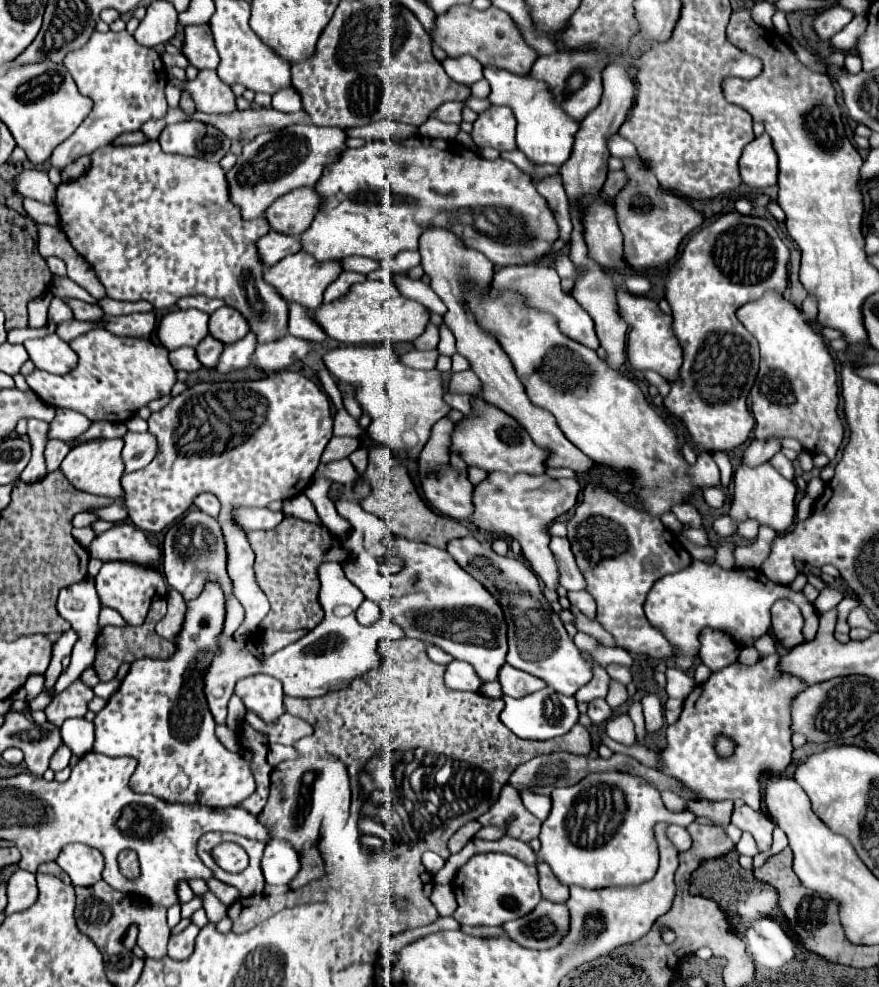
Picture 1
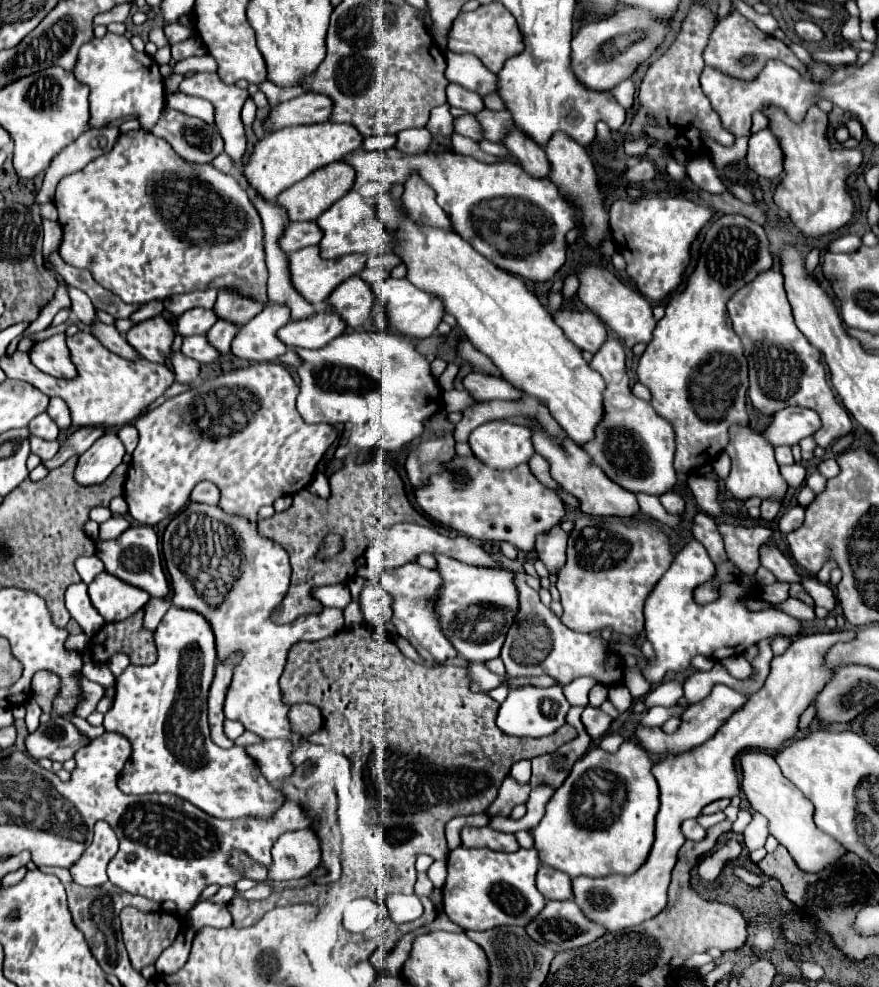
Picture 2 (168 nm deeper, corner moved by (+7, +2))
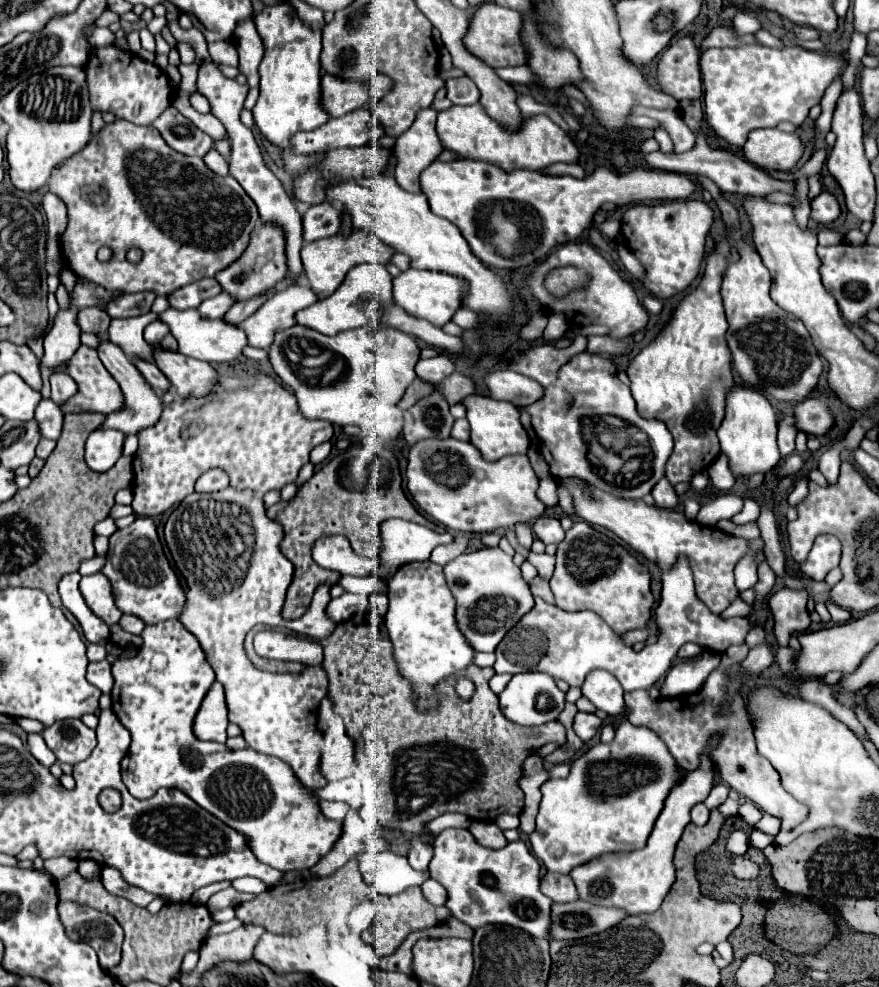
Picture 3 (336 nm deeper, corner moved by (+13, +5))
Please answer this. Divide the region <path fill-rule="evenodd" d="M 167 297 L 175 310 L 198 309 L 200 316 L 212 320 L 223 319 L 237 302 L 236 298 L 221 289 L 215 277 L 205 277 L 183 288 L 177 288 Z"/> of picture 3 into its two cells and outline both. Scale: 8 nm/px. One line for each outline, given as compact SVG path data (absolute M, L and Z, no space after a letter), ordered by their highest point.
M205 277L195 283L177 288L172 295L167 296L170 306L175 310L198 309L202 302L223 292L215 277Z
M220 292L213 298L208 298L205 302L200 304L198 308L200 316L208 319L223 319L224 315L227 314L228 310L232 308L232 305L237 302L236 298L228 295L228 292Z

